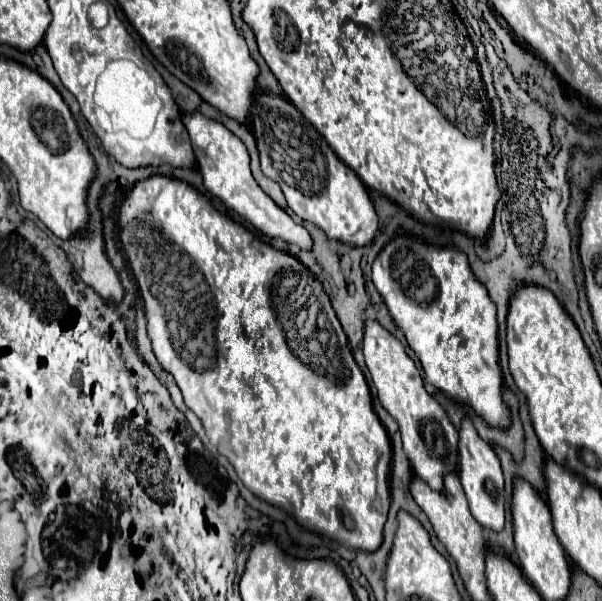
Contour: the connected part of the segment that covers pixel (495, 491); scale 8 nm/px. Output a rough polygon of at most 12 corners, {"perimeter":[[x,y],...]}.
{"perimeter":[[471,422],[459,430],[459,478],[473,518],[503,530],[503,472]]}

